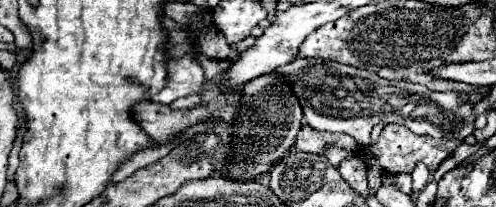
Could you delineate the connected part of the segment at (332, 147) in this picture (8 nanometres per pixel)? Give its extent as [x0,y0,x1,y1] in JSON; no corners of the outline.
[295,126,359,166]

